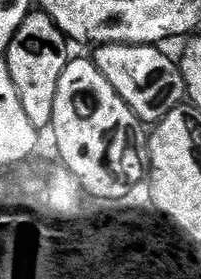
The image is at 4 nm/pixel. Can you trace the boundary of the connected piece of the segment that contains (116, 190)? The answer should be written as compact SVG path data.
M72 58L57 81L57 101L53 101L53 121L50 134L55 134L62 166L88 196L95 199L123 199L149 171L147 158L148 136L143 135L142 119L121 101L117 89L101 77L90 58Z

